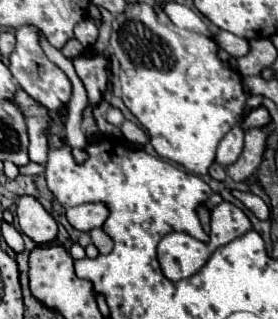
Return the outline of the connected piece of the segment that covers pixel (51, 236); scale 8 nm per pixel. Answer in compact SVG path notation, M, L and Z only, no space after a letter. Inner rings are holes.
M23 195L17 201L17 217L21 233L31 237L37 245L55 241L57 221L45 211L45 207L31 195Z

